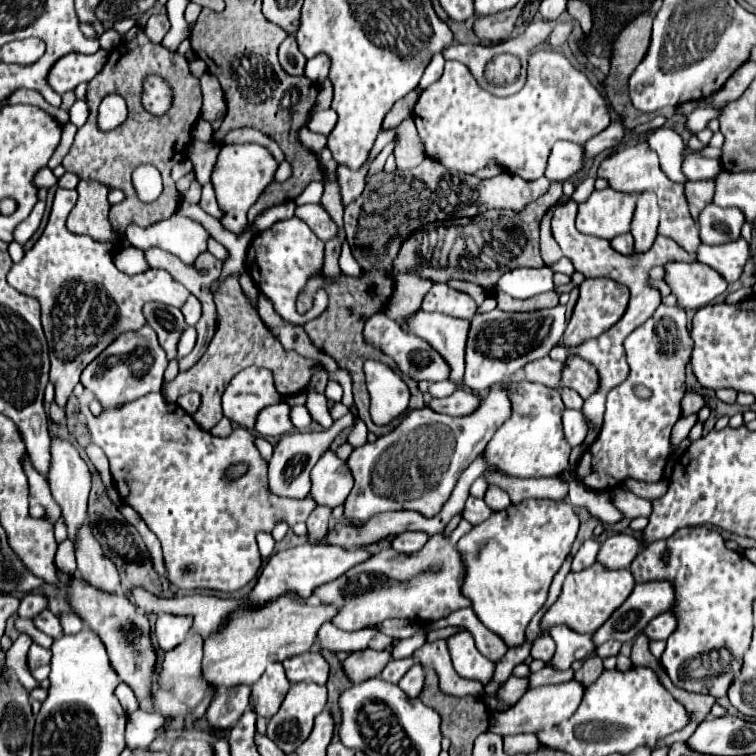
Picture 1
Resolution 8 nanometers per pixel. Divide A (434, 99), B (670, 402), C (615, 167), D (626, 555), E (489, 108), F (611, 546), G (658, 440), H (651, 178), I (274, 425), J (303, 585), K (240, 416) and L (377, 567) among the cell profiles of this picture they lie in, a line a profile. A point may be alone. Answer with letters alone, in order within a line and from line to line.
A E
B G
C H
D F
I
J
K
L

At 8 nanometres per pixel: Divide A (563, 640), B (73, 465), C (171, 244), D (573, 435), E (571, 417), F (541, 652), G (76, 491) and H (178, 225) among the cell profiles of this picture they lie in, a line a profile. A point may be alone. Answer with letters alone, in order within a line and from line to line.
A
B G
C H
D E
F

